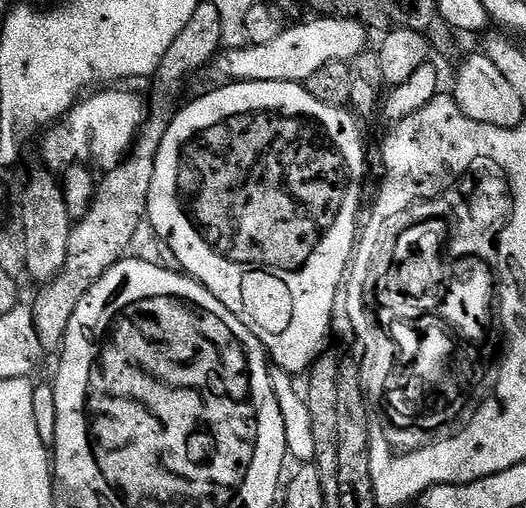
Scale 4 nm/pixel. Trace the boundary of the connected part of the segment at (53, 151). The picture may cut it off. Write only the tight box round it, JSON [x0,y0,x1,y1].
[44,88,146,172]

